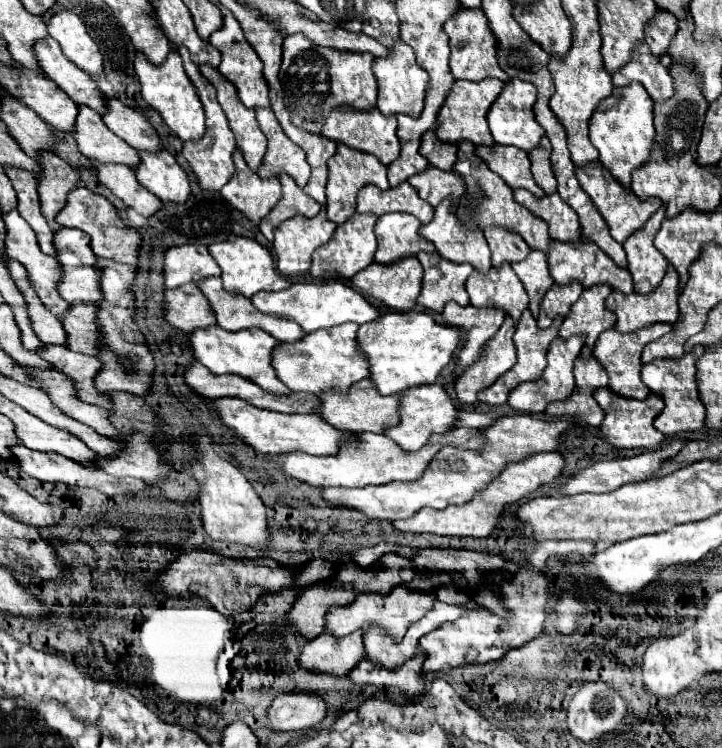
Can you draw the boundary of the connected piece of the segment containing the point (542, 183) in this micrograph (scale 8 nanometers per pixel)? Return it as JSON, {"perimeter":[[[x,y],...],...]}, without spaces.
{"perimeter":[[[546,137],[540,139],[540,145],[530,153],[530,161],[532,161],[532,175],[538,183],[538,187],[546,193],[552,195],[556,193],[556,177],[550,169],[550,141]]]}

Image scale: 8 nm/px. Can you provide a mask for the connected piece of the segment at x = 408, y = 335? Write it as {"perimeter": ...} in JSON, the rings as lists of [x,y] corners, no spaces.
{"perimeter":[[[412,311],[412,313],[386,313],[374,323],[364,323],[358,329],[358,349],[366,355],[370,363],[370,381],[374,383],[374,389],[380,395],[398,395],[406,387],[416,387],[424,383],[434,383],[442,367],[446,367],[456,351],[456,345],[460,341],[460,331],[454,327],[442,327],[434,323],[434,319],[422,311]]]}

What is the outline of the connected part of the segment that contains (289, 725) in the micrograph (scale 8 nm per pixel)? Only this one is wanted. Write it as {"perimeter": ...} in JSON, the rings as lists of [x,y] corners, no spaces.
{"perimeter":[[[282,693],[266,711],[272,731],[302,731],[318,725],[326,715],[326,703],[312,693]]]}

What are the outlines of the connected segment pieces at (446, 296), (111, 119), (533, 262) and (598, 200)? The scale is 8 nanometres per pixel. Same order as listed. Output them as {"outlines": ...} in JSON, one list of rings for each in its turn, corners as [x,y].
{"outlines":[[[[422,253],[416,255],[418,261],[422,263],[424,275],[422,275],[422,293],[418,295],[418,305],[430,311],[440,313],[448,301],[456,301],[458,305],[468,305],[468,295],[466,295],[466,279],[472,273],[472,267],[468,263],[446,263],[438,253]]],[[[106,97],[106,113],[102,115],[102,121],[110,131],[114,131],[120,139],[138,151],[160,149],[160,139],[146,117],[120,103],[116,97]]],[[[530,251],[530,255],[524,261],[512,263],[512,269],[518,275],[518,279],[522,281],[524,289],[526,289],[526,293],[530,297],[528,309],[532,311],[534,317],[538,317],[542,297],[554,285],[554,281],[550,279],[550,273],[548,273],[546,257],[540,255],[540,251]]],[[[598,161],[592,163],[590,167],[576,169],[576,177],[580,181],[580,187],[590,195],[590,199],[598,207],[600,215],[604,217],[604,221],[610,227],[610,235],[618,243],[624,243],[632,233],[636,233],[638,229],[642,229],[642,225],[650,219],[650,215],[656,213],[656,209],[662,205],[656,199],[648,199],[646,203],[642,203],[640,199],[634,199],[634,193],[632,191],[626,191],[618,181],[614,181],[612,175]]]]}

